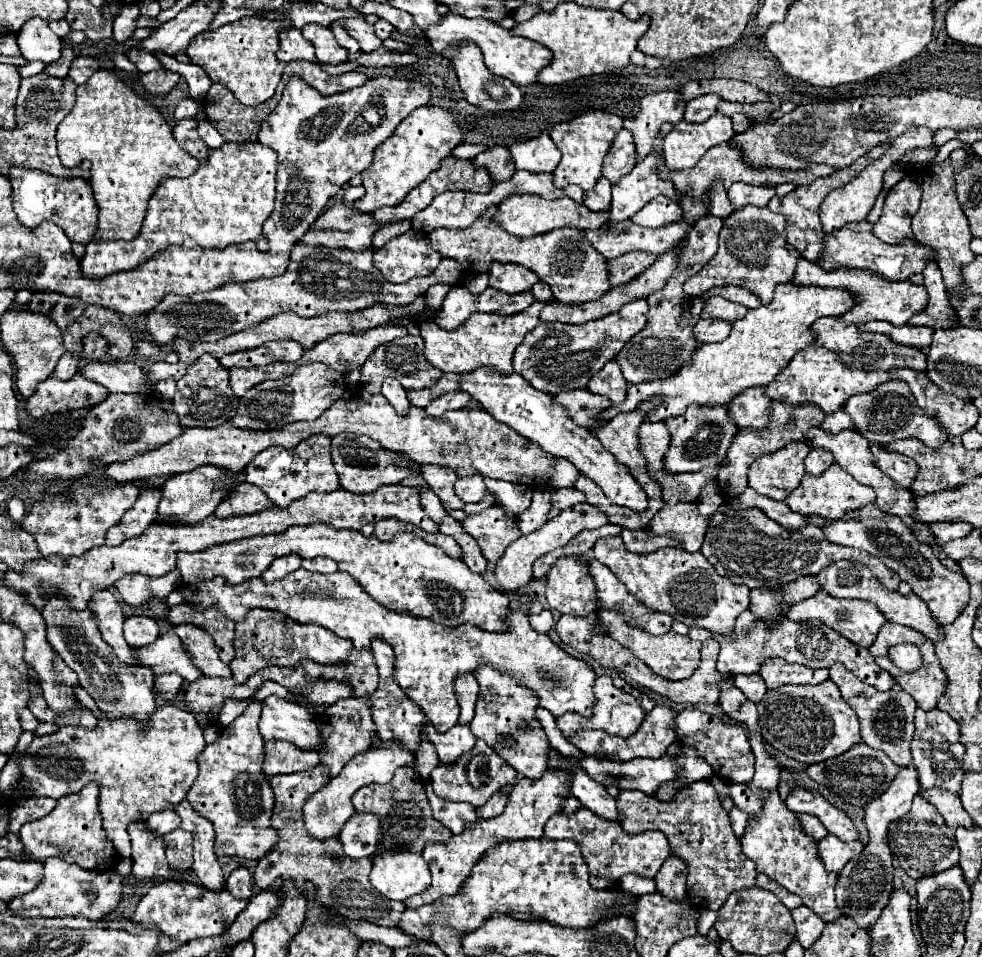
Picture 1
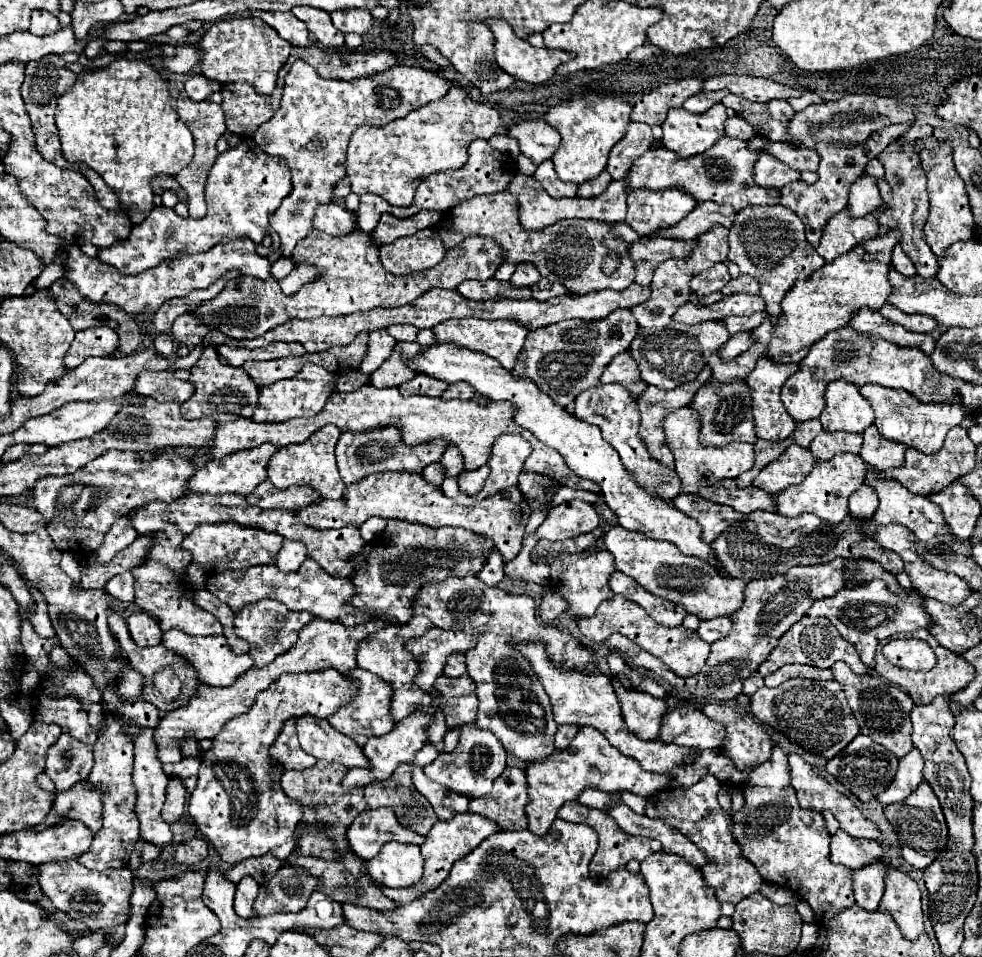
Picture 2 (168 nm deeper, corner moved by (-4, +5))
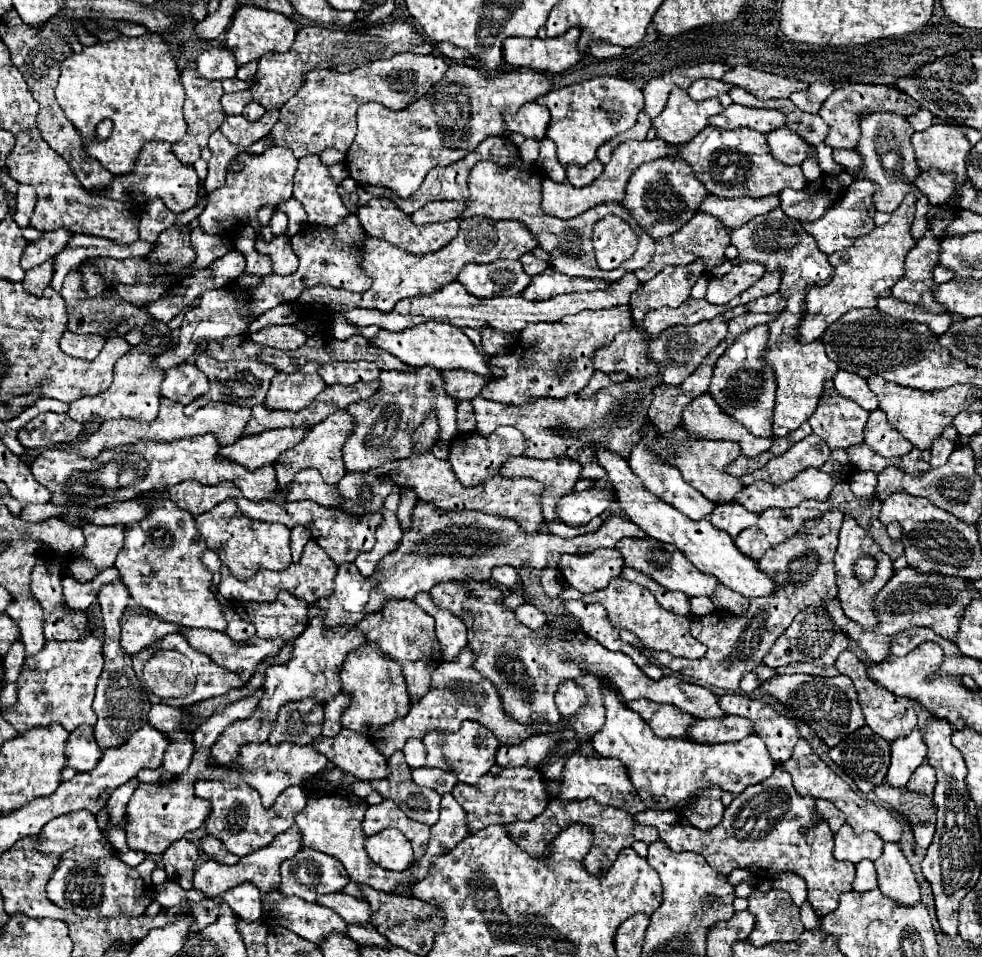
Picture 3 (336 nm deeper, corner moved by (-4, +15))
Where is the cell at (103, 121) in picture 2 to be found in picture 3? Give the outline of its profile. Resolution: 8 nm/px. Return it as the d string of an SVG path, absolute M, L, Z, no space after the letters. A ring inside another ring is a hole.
M143 34L139 38L121 36L113 42L99 42L95 46L83 48L81 54L71 54L61 64L55 96L61 110L65 112L65 118L81 134L85 154L99 160L101 166L113 174L129 174L135 168L135 162L147 142L175 144L187 134L187 124L181 110L185 92L179 80L179 70L167 44L157 34ZM105 118L113 118L113 134L107 140L99 140L95 136L95 128Z

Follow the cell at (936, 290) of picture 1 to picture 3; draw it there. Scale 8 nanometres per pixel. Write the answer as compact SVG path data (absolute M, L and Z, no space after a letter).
M893 112L867 114L861 118L861 138L859 138L859 144L855 150L865 158L865 166L861 168L859 178L869 178L877 184L873 202L879 212L893 212L895 206L901 204L901 200L907 192L913 192L917 196L917 202L915 202L917 212L915 212L915 220L911 226L911 234L915 238L915 242L919 242L925 236L925 232L929 230L927 210L931 208L931 204L929 204L929 198L915 186L915 180L921 170L913 156L911 136L913 136L913 128L907 124L905 116L899 116Z

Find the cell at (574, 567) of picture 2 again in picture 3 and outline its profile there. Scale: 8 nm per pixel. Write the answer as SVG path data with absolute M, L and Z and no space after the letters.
M597 548L589 554L563 554L559 570L571 588L581 594L593 594L619 576L623 556L615 548Z

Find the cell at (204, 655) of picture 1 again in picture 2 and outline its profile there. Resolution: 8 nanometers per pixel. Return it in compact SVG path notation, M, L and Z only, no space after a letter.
M167 526L167 530L151 534L151 538L155 538L155 542L151 554L147 556L147 562L131 570L131 574L135 576L135 604L143 612L151 614L163 632L167 632L169 628L177 628L189 636L223 634L223 626L219 624L219 620L193 602L195 590L187 580L187 566L191 564L191 552L181 548L185 534L179 534L175 526Z

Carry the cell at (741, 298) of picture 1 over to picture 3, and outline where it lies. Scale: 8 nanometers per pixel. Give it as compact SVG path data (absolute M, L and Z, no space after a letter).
M741 262L733 266L733 270L721 278L711 278L707 286L705 300L711 304L727 304L739 292L755 284L765 274L763 264L757 262Z

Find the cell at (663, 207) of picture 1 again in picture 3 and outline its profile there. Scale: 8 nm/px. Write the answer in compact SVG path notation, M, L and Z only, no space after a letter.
M663 158L663 160L643 164L631 176L627 184L623 208L631 214L633 220L637 220L643 232L647 232L653 238L661 238L677 232L687 220L691 220L691 216L697 212L699 200L703 200L705 194L707 190L693 176L691 166L685 160Z

